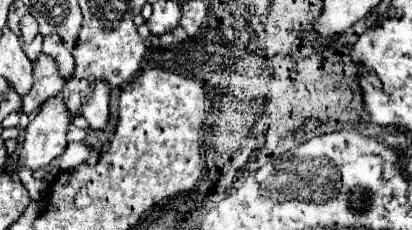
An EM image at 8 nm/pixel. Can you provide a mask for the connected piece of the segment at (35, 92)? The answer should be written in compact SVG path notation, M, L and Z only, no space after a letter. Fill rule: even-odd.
M40 53L34 63L34 85L22 97L22 103L24 103L22 111L26 113L36 111L48 97L58 95L62 87L64 87L64 79L58 71L58 63L50 55Z

